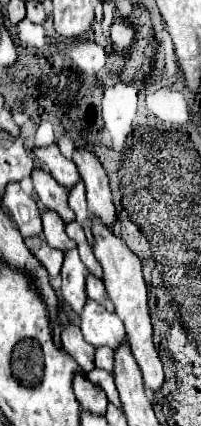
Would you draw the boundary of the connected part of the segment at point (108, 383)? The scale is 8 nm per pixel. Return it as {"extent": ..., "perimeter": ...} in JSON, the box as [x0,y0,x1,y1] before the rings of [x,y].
{"extent":[86,369,122,409],"perimeter":[[[94,369],[94,371],[90,371],[86,377],[88,377],[94,385],[98,385],[98,387],[104,389],[104,393],[106,393],[106,397],[108,397],[108,401],[110,401],[112,405],[116,405],[118,409],[122,407],[122,403],[120,403],[120,399],[118,399],[116,385],[114,385],[114,377],[112,377],[110,373],[106,373],[106,371],[102,371],[102,369]]]}

